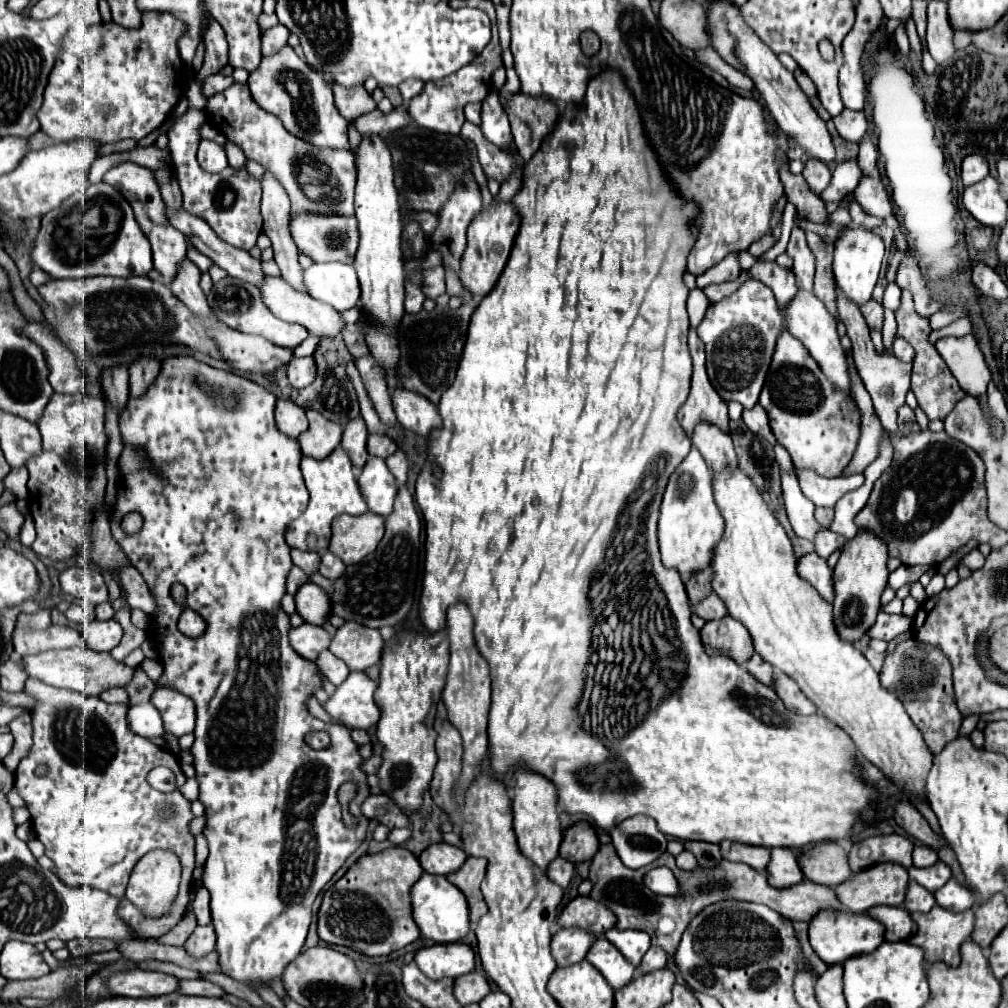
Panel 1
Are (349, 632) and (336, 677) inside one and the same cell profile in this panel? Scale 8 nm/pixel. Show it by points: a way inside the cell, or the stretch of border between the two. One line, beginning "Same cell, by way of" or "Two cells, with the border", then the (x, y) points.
Two cells, with the border (329, 649), (335, 656), (337, 656), (337, 658), (340, 658), (341, 660), (343, 660), (345, 664), (347, 664), (349, 672)

